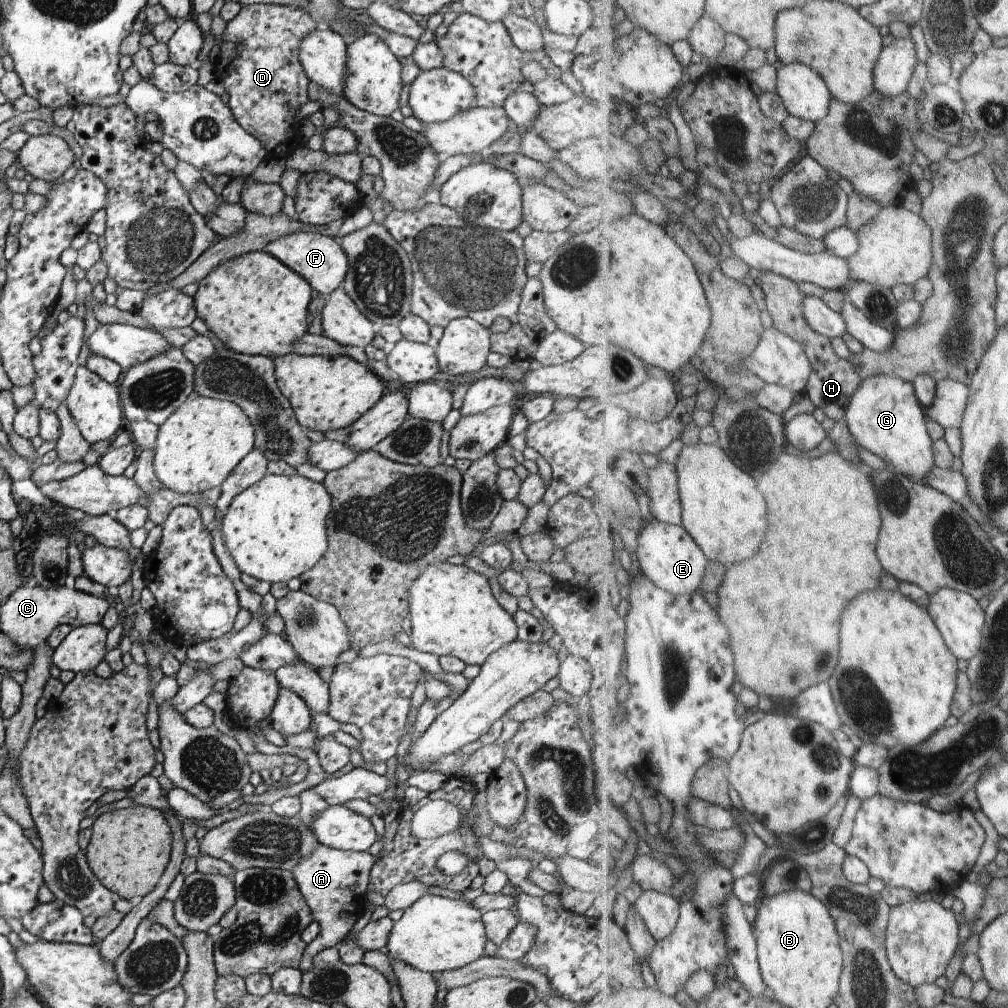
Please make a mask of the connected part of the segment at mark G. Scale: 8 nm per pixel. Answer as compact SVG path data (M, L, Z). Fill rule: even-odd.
M888 375L865 379L852 399L846 420L857 443L906 475L926 482L937 467L937 440L930 432L929 411L920 400L915 383Z

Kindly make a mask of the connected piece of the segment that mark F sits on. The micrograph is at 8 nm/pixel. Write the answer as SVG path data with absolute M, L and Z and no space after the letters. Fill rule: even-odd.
M297 232L284 235L272 240L264 250L297 272L322 296L336 290L346 278L346 270L348 270L346 253L337 238L329 237L326 234Z

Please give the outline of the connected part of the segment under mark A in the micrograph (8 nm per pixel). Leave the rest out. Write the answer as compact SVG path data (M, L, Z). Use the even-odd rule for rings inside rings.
M319 843L306 858L299 859L291 873L320 926L320 934L306 944L299 969L313 968L314 956L344 941L365 910L365 895L370 887L370 871L377 860L368 851L346 851Z

